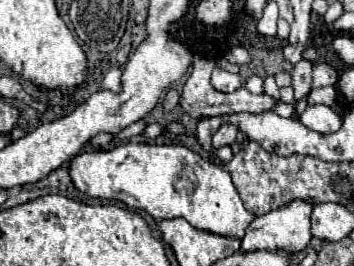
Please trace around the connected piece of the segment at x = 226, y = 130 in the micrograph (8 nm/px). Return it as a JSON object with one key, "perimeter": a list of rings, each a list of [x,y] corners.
{"perimeter":[[[222,125],[214,137],[212,137],[212,145],[214,149],[222,147],[222,145],[232,145],[236,141],[236,133],[238,133],[238,127],[236,125]]]}

